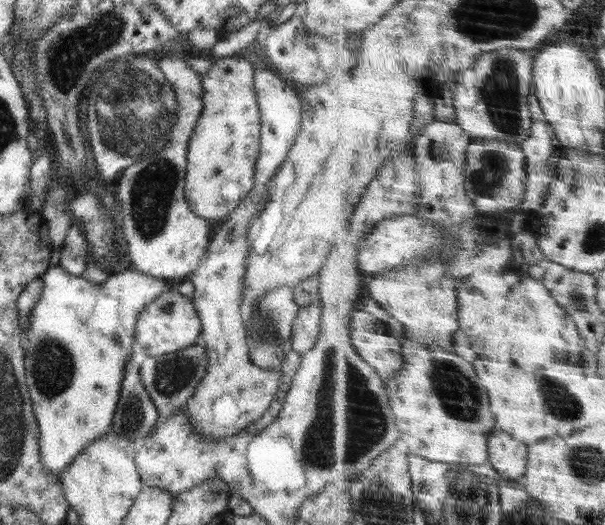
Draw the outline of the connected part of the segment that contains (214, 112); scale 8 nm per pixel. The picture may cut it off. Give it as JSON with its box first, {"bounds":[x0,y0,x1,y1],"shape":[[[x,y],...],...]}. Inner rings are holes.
{"bounds":[184,54,261,220],"shape":[[[234,54],[217,59],[209,67],[208,72],[202,74],[201,118],[197,120],[197,126],[189,138],[184,197],[189,208],[206,220],[229,216],[255,186],[255,163],[261,150],[260,112],[254,89],[255,72],[249,59]]]}

